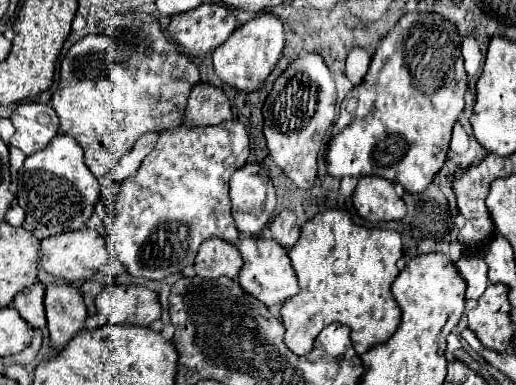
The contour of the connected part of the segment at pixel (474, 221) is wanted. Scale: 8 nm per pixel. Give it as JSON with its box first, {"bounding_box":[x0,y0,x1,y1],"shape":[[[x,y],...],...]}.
{"bounding_box":[452,163,494,245],"shape":[[[486,163],[468,169],[458,169],[452,181],[452,191],[458,199],[458,209],[464,217],[464,227],[460,229],[458,241],[464,245],[484,245],[490,243],[490,237],[494,237],[494,223],[490,219],[488,209],[484,207],[484,199],[492,183],[488,171],[490,169]]]}

